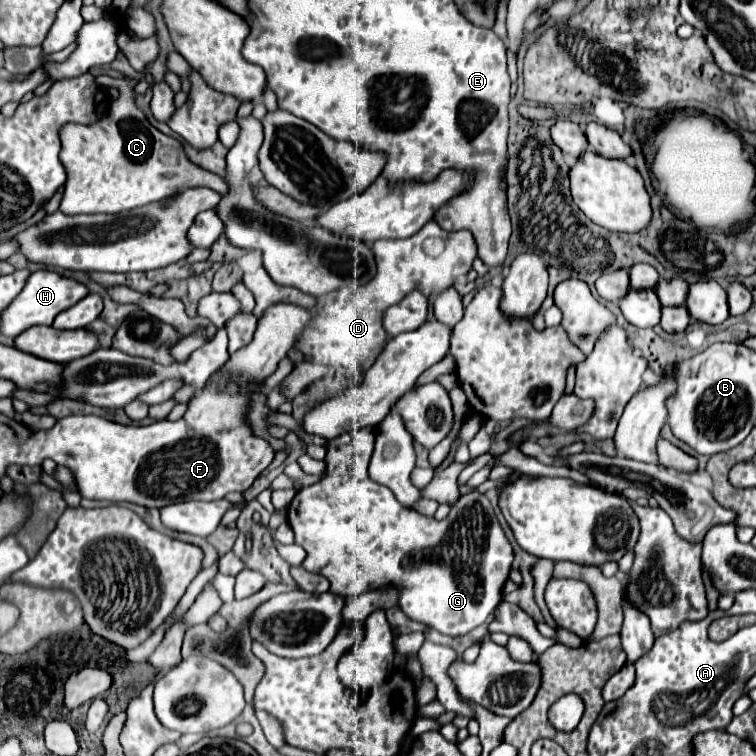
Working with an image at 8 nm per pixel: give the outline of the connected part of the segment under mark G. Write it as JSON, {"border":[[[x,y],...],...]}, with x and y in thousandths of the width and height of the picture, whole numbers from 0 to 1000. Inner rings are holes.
{"border":[[[489,563],[455,571],[437,582],[431,601],[437,627],[426,638],[405,643],[389,656],[386,669],[381,672],[381,693],[392,706],[392,720],[407,730],[399,751],[405,757],[431,762],[437,767],[437,783],[455,791],[476,788],[508,772],[526,772],[532,775],[529,804],[537,815],[593,841],[616,839],[640,825],[664,794],[664,770],[672,765],[672,754],[677,749],[677,722],[640,653],[614,653],[603,667],[598,667],[598,683],[585,690],[526,667],[524,656],[511,643],[487,632],[487,608],[495,595],[495,577],[497,569]]]}

